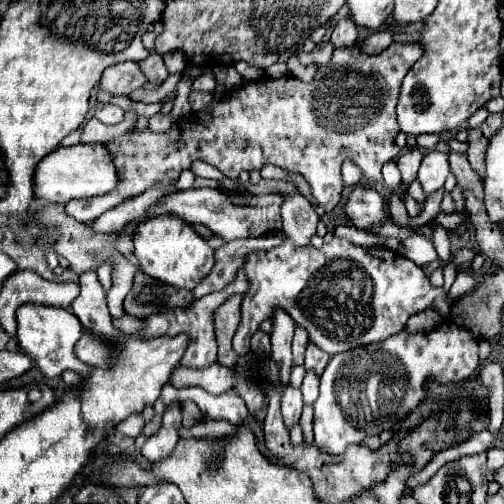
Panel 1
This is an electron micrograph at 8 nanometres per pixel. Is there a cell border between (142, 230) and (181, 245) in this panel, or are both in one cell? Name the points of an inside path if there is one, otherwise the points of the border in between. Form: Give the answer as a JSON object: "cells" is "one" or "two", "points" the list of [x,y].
{"cells":"one","points":[[163,244]]}

